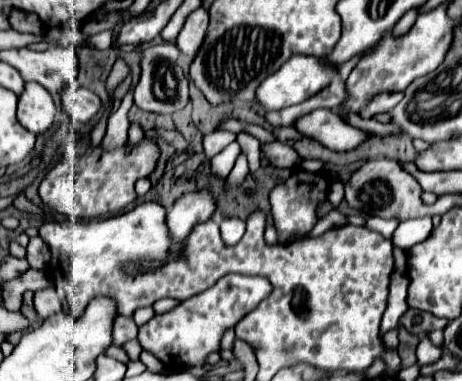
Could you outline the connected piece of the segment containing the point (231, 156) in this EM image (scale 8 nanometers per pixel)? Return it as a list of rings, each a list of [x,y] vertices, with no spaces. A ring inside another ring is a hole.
[[[237,141],[229,143],[217,157],[211,159],[211,171],[213,171],[213,175],[217,175],[219,179],[225,179],[231,173],[233,165],[235,165],[235,159],[239,157],[239,153],[241,153],[239,143]]]

